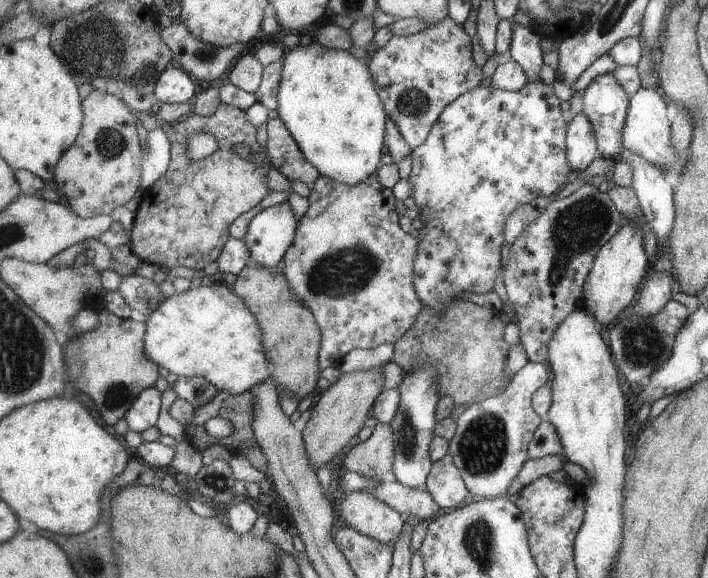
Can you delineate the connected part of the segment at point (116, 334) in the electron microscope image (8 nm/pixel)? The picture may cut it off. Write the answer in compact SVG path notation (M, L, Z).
M99 305L100 325L82 332L63 344L68 381L87 394L104 422L113 426L136 400L137 393L149 388L163 373L144 353L144 322L122 319Z

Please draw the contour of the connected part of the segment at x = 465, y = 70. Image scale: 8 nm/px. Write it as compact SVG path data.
M450 17L427 25L413 34L393 35L382 47L370 51L366 63L389 120L411 149L427 140L433 122L452 100L479 87L481 82L482 68L475 66L475 62L471 60L470 37L463 31L462 25L456 24Z

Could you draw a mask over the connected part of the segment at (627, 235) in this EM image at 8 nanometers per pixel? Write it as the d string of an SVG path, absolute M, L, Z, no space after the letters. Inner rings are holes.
M623 221L621 228L601 246L595 256L592 269L584 281L580 306L591 312L602 325L610 324L625 306L629 306L635 292L638 292L639 282L643 280L647 268L643 238L644 231L636 223Z

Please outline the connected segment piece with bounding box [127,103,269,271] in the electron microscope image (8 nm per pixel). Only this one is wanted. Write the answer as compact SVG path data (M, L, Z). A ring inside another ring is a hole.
M220 103L217 110L206 117L190 111L178 121L167 126L165 136L170 142L170 159L167 170L148 189L140 192L127 244L139 262L153 263L166 269L185 267L194 271L202 270L222 253L224 242L230 237L228 235L229 225L241 213L259 206L260 200L267 196L267 178L265 178L267 172L261 168L265 162L269 165L266 148L261 147L255 140L255 128L246 117L245 111L225 103ZM201 131L212 134L216 138L218 147L209 156L193 162L187 158L185 143L191 134ZM239 143L249 146L251 160L244 160L231 152L231 147Z

